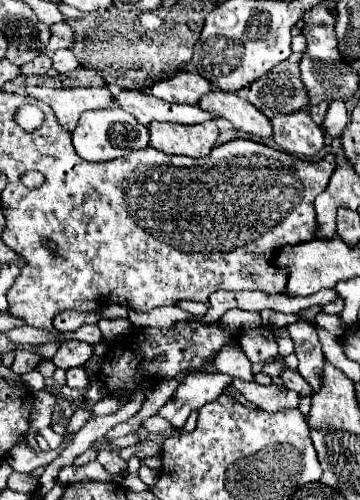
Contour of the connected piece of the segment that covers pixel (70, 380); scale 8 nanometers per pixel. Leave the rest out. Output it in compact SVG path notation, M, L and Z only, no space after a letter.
M83 367L69 369L65 383L67 383L67 387L87 387L87 385L89 385L89 379L87 379L85 369L83 369Z

